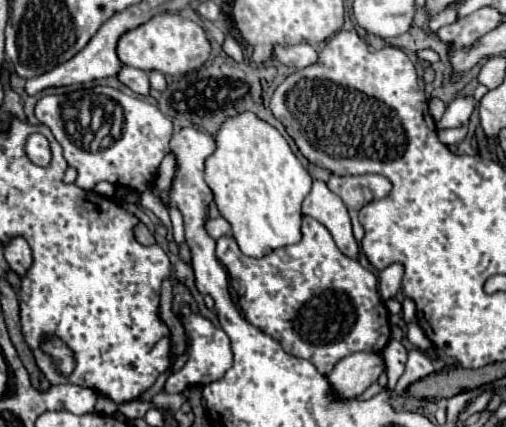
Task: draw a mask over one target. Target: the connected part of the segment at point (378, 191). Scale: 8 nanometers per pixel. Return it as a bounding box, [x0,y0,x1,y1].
[328,174,392,242]

